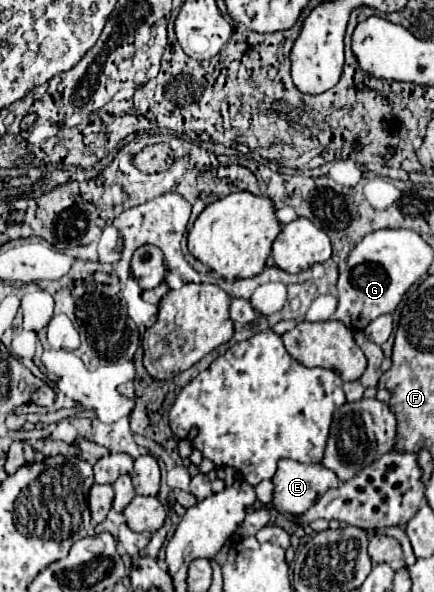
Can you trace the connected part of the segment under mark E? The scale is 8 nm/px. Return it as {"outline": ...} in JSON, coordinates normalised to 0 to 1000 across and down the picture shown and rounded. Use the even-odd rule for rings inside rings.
{"outline":[[[645,777],[627,807],[631,861],[650,868],[696,868],[747,831],[774,824],[783,811],[742,784],[696,784],[682,777]]]}

